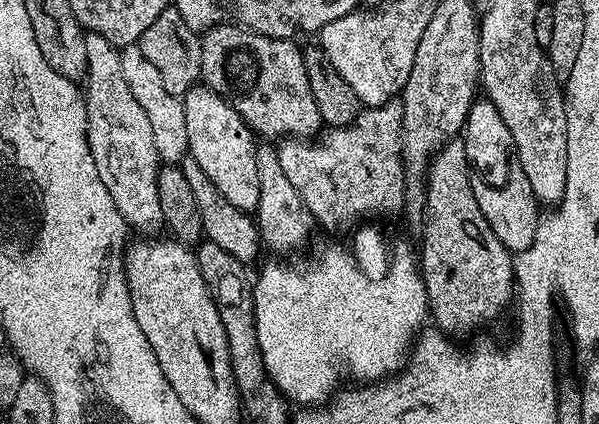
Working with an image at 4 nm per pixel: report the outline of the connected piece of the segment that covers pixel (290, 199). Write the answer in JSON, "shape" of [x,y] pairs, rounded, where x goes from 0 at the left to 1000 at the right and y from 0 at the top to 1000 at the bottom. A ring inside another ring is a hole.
{"shape":[[[431,344],[426,361],[426,392],[432,399],[432,483],[426,500],[426,524],[429,547],[436,552],[437,575],[456,592],[499,590],[514,568],[523,535],[526,538],[523,509],[506,483],[499,455],[492,455],[486,427],[479,427],[472,396],[466,389],[461,354],[454,344]]]}

